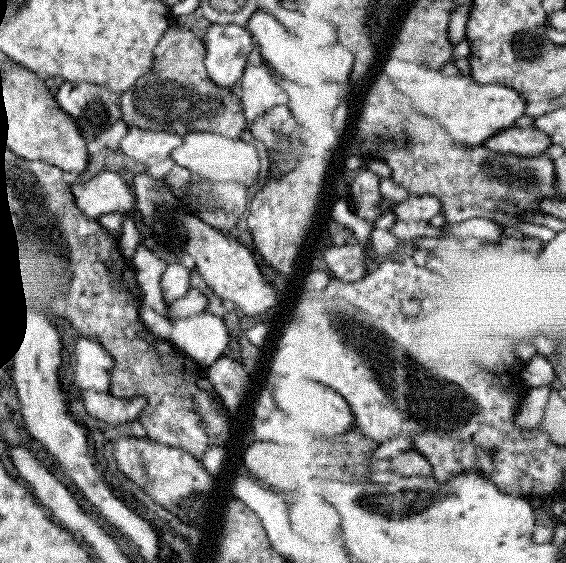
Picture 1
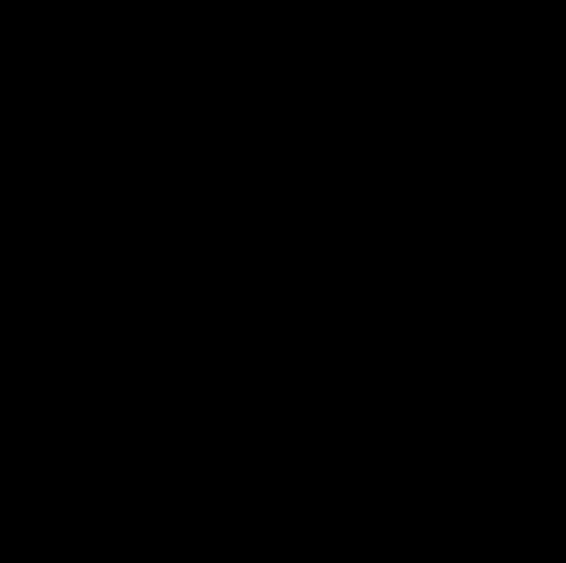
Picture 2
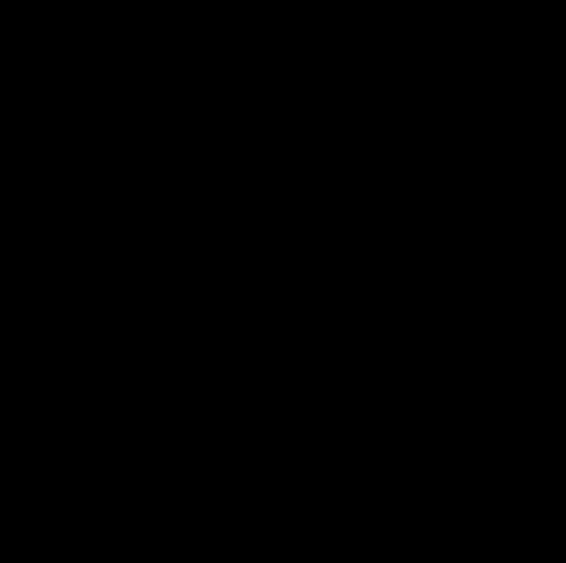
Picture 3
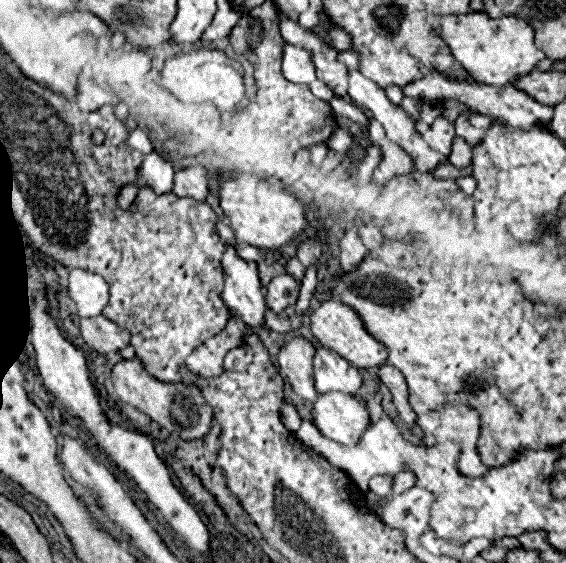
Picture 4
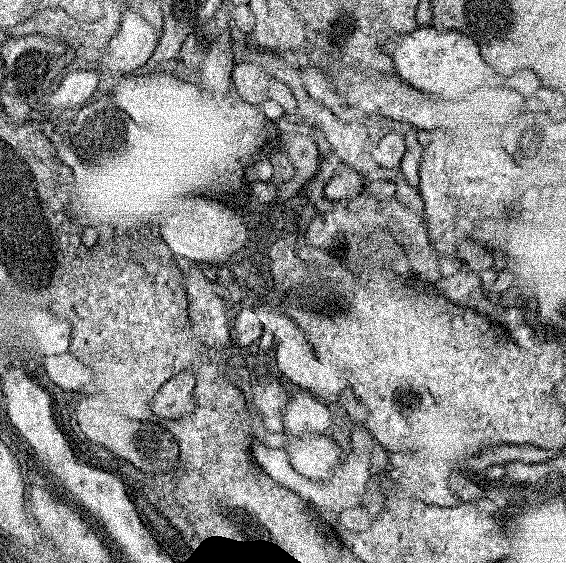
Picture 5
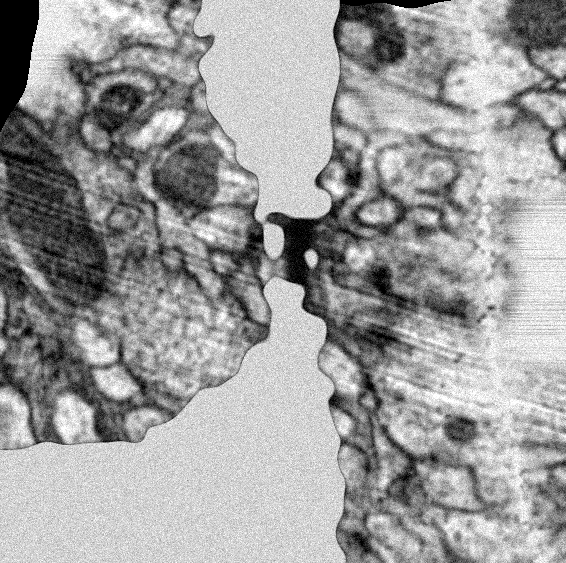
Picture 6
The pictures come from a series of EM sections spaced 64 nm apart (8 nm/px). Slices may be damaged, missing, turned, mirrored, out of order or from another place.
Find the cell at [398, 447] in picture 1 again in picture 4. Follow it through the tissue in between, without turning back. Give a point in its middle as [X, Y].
[429, 422]

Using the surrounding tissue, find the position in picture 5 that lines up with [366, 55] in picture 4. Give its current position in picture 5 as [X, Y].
[313, 74]

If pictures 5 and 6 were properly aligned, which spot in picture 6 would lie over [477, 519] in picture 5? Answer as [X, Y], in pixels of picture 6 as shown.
[502, 524]

